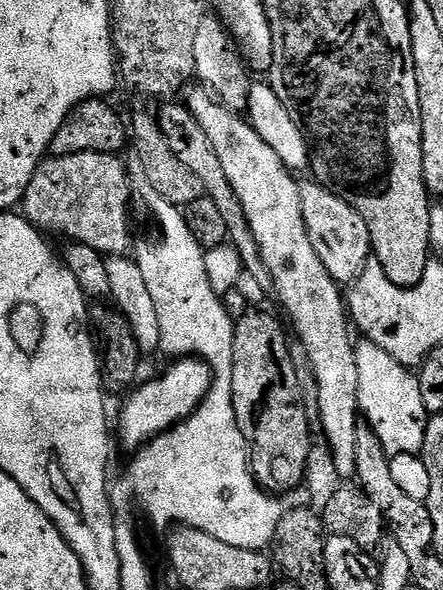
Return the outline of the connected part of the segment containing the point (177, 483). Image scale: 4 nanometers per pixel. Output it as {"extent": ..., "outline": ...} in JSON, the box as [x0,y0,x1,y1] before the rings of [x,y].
{"extent":[129,376,283,551],"outline":[[[228,376],[214,377],[204,400],[192,416],[145,443],[132,458],[133,463],[129,466],[129,490],[133,493],[134,500],[141,505],[142,512],[155,525],[189,526],[192,530],[202,530],[215,536],[215,540],[223,540],[223,544],[244,550],[264,551],[272,543],[283,506],[253,479],[253,471],[249,468],[249,448],[235,420],[231,380]]]}

